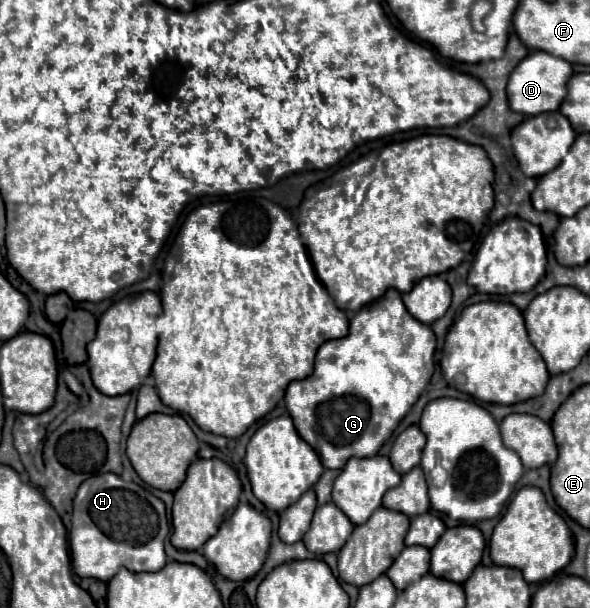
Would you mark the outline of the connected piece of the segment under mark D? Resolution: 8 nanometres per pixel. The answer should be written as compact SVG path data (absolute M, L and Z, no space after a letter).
M539 50L529 52L529 56L523 58L509 76L509 84L507 84L509 108L513 112L527 116L537 116L539 112L557 110L563 98L567 96L567 80L571 78L571 74L573 70L567 60L551 56L549 52L539 52Z

